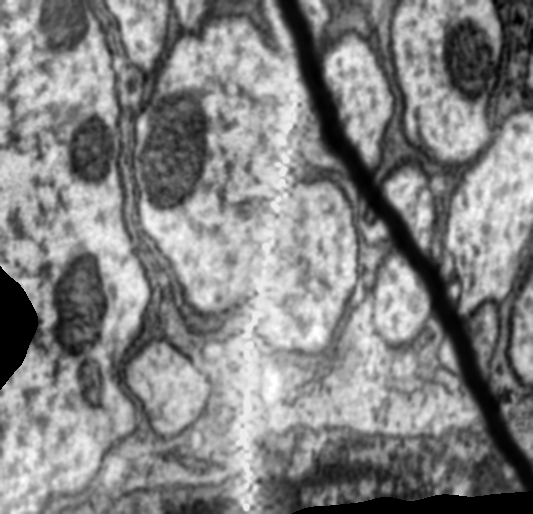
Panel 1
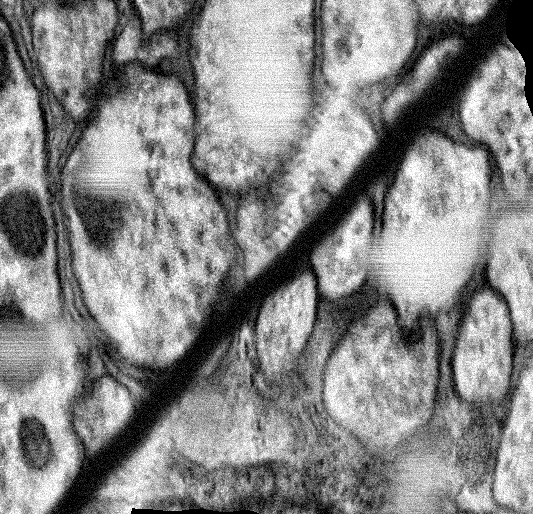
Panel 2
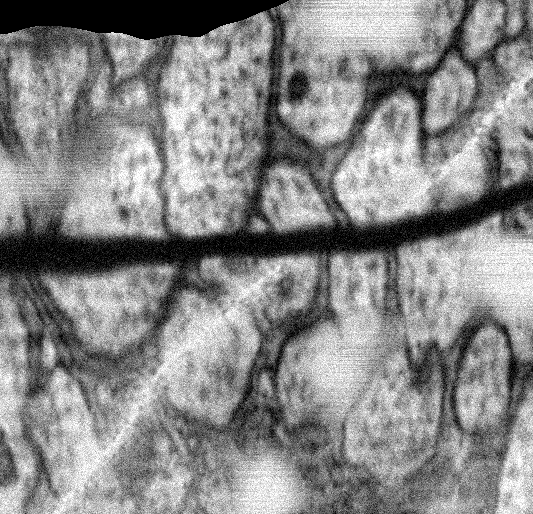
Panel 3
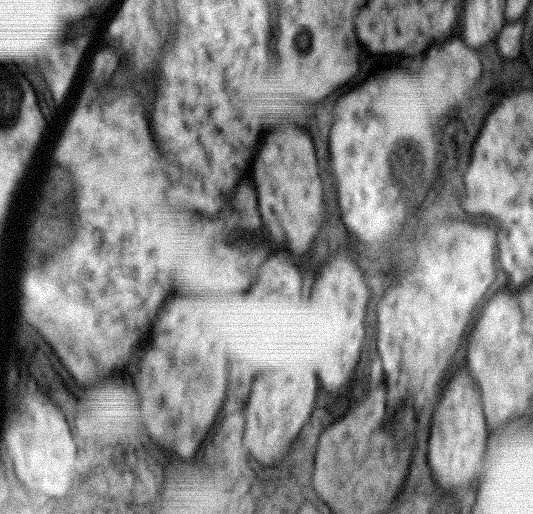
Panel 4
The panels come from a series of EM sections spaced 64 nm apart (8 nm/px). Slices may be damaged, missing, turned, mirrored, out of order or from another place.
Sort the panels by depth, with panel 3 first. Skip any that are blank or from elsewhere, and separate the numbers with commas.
3, 2, 4, 1

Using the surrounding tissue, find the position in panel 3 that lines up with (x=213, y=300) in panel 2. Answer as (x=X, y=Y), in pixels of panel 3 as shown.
(x=170, y=289)

